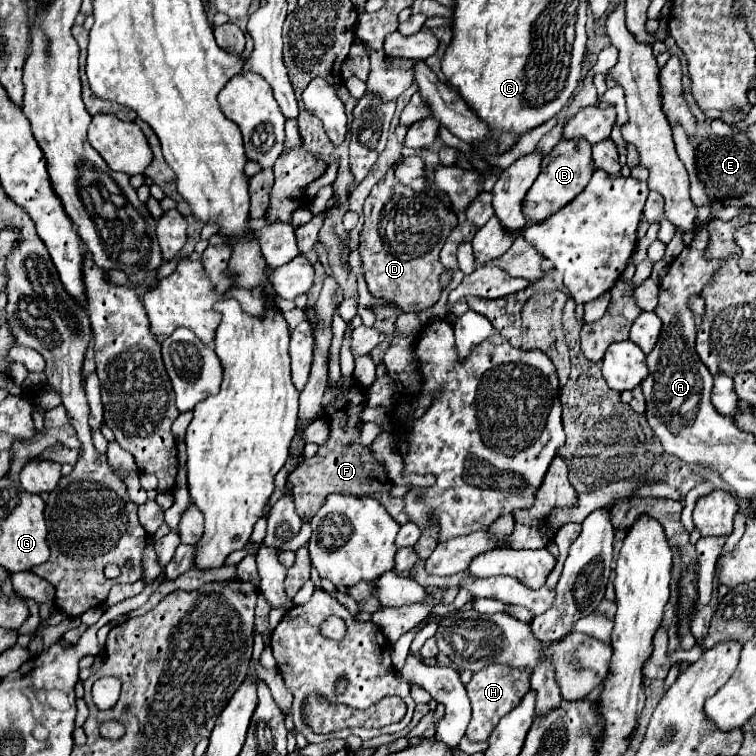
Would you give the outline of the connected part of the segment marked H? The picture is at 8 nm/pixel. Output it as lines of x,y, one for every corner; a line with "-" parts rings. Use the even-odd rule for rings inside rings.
491,663
481,671
473,673
471,681
465,685
473,707
473,719
467,727
467,735
477,741
489,739
499,719
505,717
509,711
513,711
515,705
519,705
525,693
529,691
529,677
531,677
531,669
511,669
509,665
497,665
497,663

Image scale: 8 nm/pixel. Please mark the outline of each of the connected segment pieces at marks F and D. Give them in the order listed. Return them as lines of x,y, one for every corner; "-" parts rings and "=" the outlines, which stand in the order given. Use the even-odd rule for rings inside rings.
341,377
337,385
333,385
331,379
327,379
327,385
333,387
333,393
335,393
335,399
325,409
325,419
329,421
329,439
327,443
319,445
319,451
315,453
315,457
303,461
289,475
289,483
293,485
291,491
295,495
295,507
297,507
299,517
303,521
311,521
315,513
319,511
319,507
325,503
327,495
345,493
345,495
359,495
359,497
371,495
373,499
377,499
381,505
387,507
387,511
393,515
395,521
407,523
409,517
403,509
403,499
393,499
389,495
393,483
387,477
385,467
375,461
371,447
359,445
359,433
363,429
363,421
361,421
363,397
367,397
367,389
357,385
353,377
349,379
=
387,171
385,177
373,187
371,195
365,201
363,213
365,213
365,225
361,231
359,255
361,255
369,293
375,299
393,303
403,311
419,313
427,307
433,307
439,301
439,295
443,289
439,283
439,277
443,273
443,265
439,261
439,251
445,245
447,235
457,227
457,215
451,209
447,209
445,205
441,209
437,199
431,199
425,193
415,193
411,187
401,185
393,171

